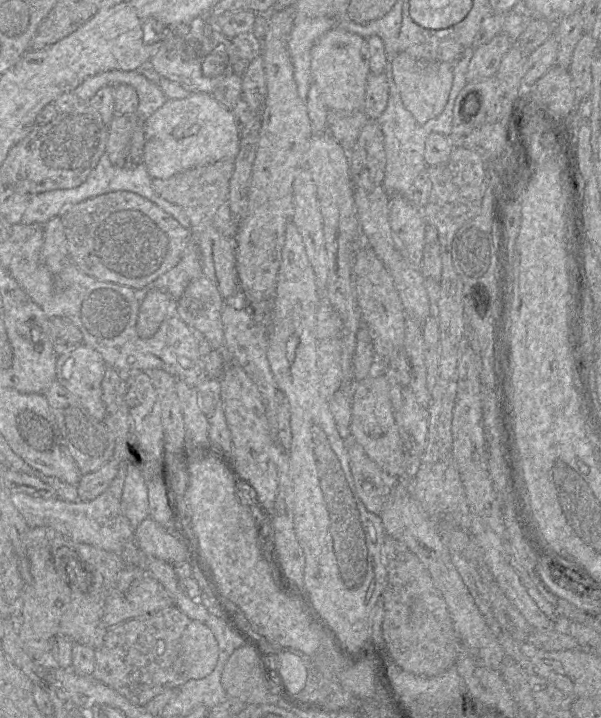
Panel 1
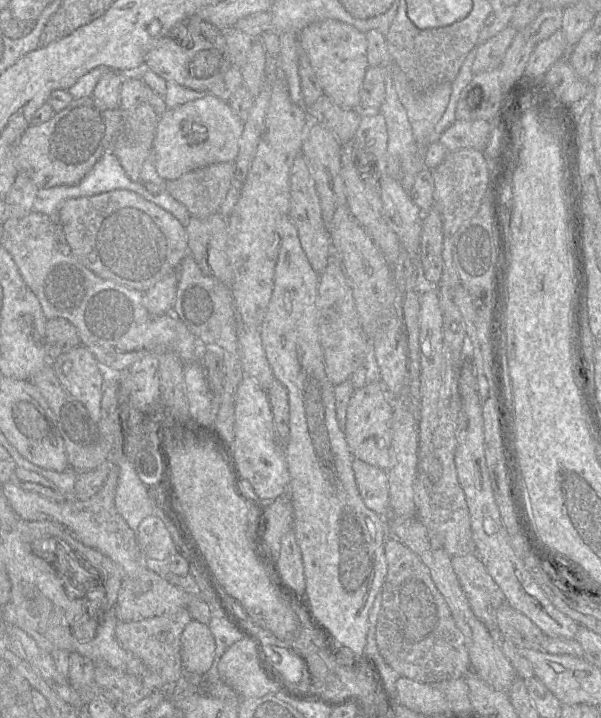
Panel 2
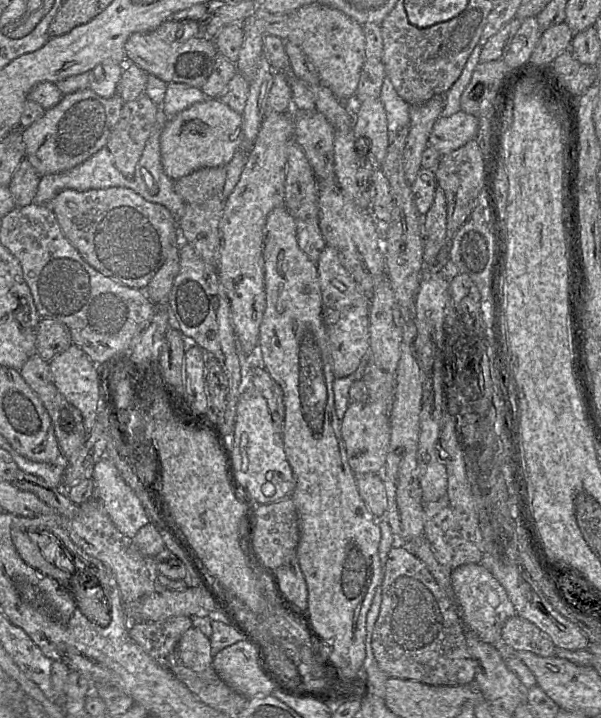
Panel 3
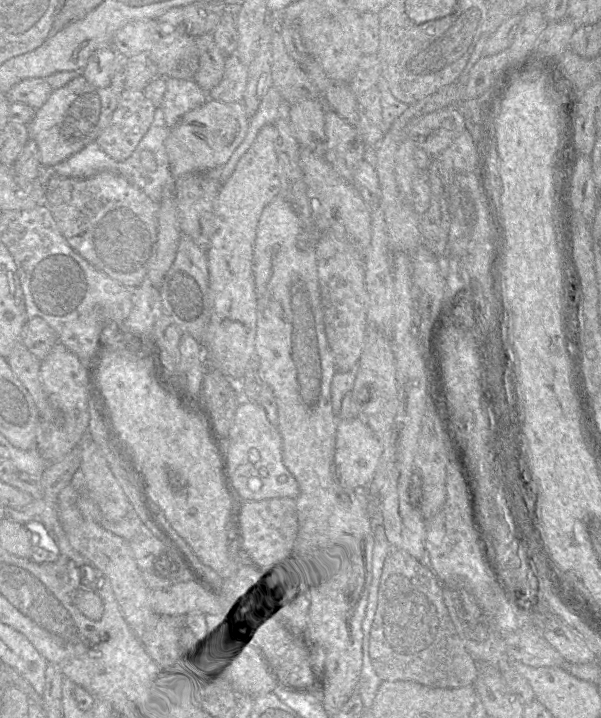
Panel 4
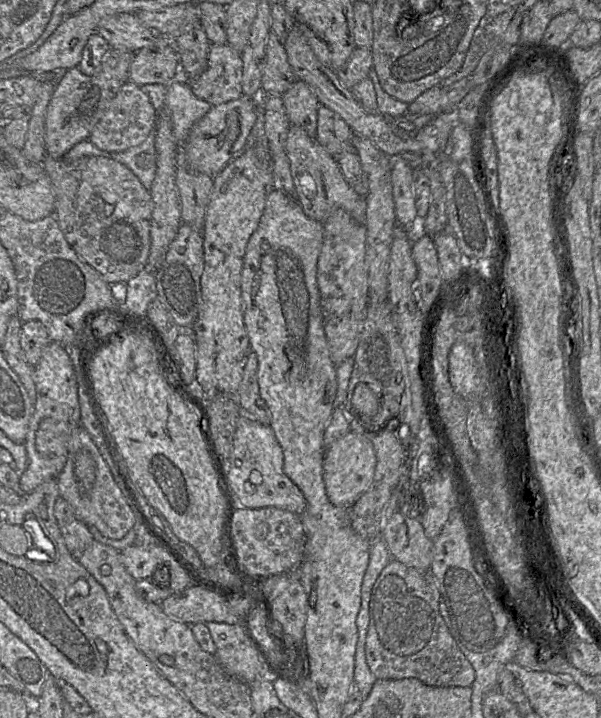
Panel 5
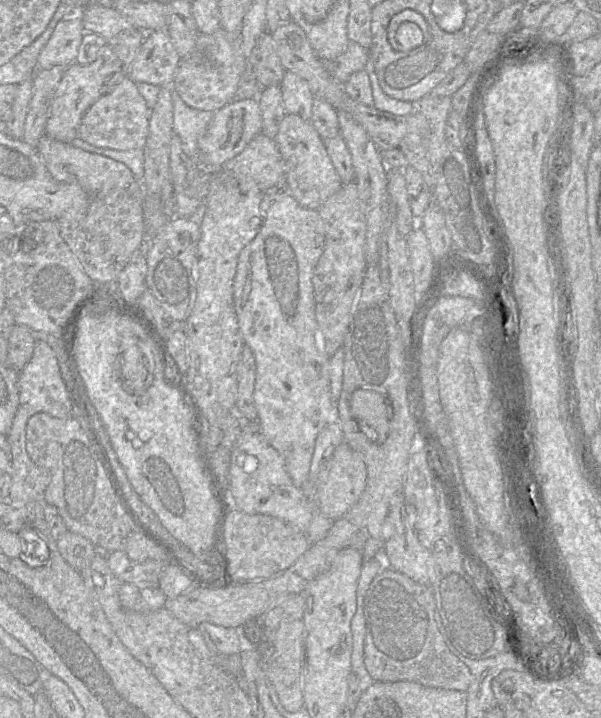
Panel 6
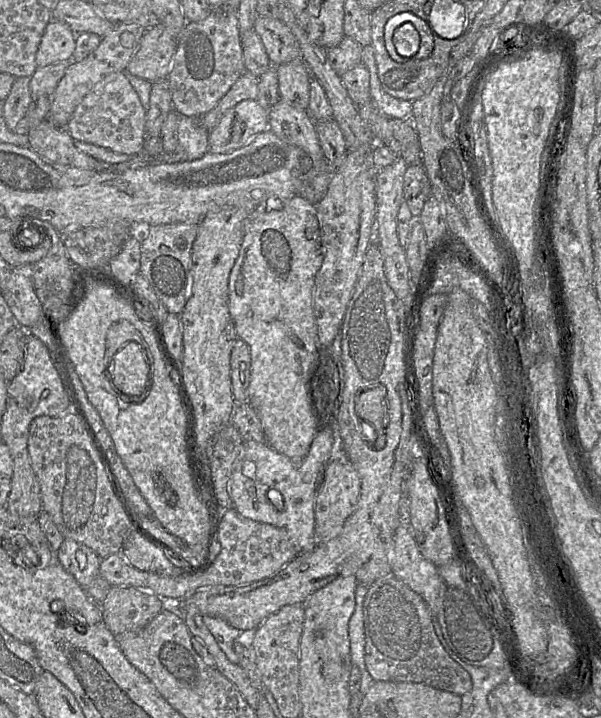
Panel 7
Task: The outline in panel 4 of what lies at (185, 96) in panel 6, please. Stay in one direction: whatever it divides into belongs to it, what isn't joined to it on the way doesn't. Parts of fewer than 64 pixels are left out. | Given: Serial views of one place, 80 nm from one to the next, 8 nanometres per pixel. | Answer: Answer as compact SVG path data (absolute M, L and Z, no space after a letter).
M235 52L226 56L223 78L207 94L210 99L219 102L243 102L247 78L248 68L239 60Z

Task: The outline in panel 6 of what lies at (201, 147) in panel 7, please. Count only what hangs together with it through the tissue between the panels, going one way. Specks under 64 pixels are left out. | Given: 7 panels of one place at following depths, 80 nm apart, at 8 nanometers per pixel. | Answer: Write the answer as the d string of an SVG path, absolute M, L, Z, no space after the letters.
M171 88L173 100L173 132L179 136L183 152L191 159L198 159L198 141L206 132L214 112L189 107Z

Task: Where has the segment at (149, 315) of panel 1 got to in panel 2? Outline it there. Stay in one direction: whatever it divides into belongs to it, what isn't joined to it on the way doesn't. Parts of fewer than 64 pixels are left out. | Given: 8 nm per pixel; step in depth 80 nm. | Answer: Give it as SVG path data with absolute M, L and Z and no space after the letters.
M178 270L168 274L143 293L143 304L151 316L172 313L177 282Z

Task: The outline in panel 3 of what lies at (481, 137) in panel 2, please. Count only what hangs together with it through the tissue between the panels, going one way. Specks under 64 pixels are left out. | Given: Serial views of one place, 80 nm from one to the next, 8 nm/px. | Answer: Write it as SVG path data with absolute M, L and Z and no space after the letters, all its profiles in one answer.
M461 109L449 116L440 116L434 123L428 147L440 154L452 152L474 140L478 131L478 118Z

